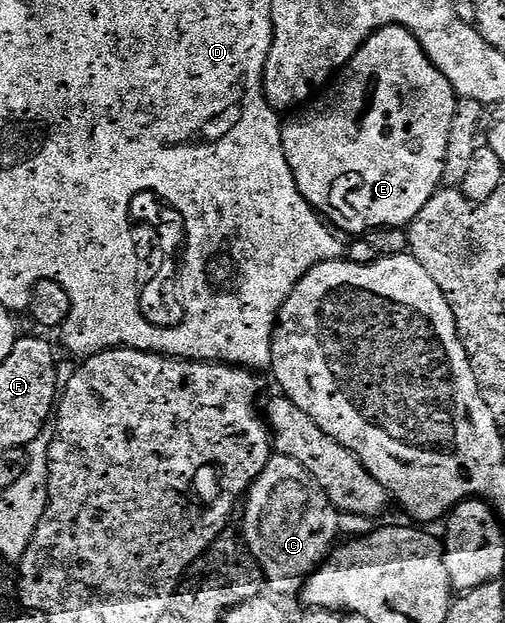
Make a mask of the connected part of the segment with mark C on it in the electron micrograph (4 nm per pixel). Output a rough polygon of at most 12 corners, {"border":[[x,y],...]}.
{"border":[[291,460],[249,487],[245,544],[289,596],[332,553],[342,517],[317,512]]}

